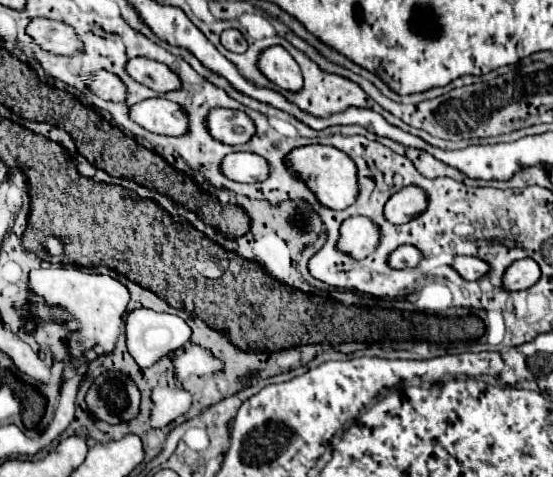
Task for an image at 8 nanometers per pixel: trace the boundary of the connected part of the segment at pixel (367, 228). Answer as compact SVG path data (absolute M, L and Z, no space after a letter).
M354 216L342 224L338 248L342 248L342 252L352 254L354 258L366 258L378 248L380 238L382 232L376 222L366 216Z

